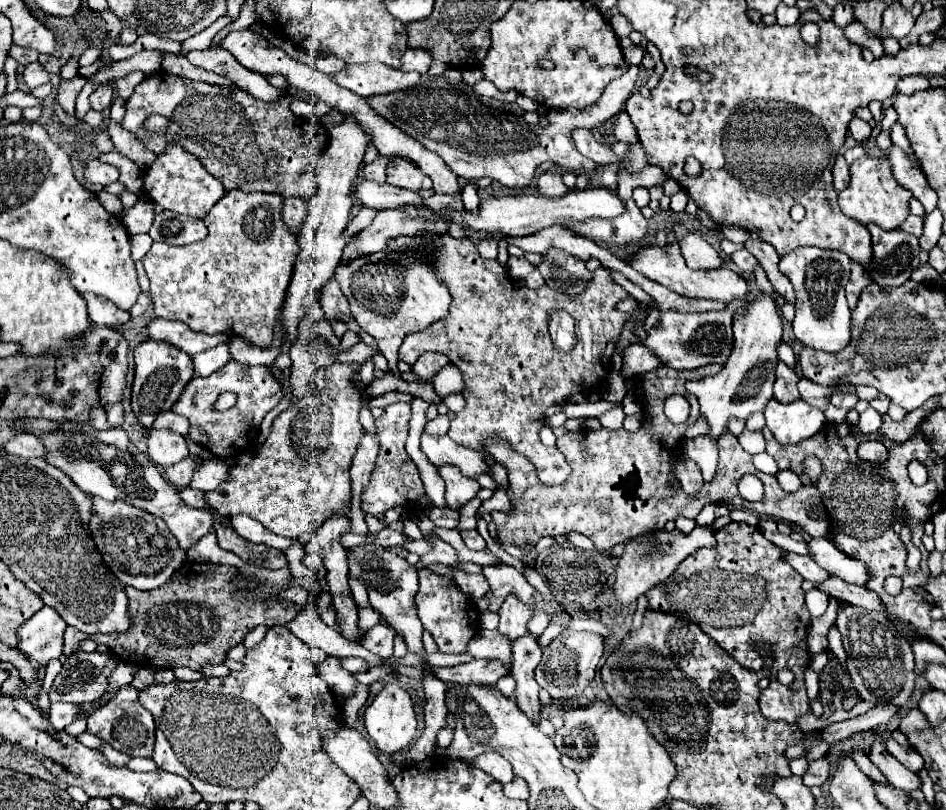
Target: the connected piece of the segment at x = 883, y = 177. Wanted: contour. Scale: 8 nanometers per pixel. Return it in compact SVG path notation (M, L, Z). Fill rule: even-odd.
M861 157L857 161L853 161L851 165L851 183L845 187L843 193L839 193L839 207L841 211L863 223L877 223L881 229L891 231L897 229L909 215L909 199L911 199L911 191L903 189L891 175L891 167L887 161L877 161L869 159L869 157Z

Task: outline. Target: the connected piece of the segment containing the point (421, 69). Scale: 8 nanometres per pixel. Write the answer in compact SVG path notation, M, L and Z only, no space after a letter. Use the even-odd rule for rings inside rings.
M407 49L401 57L401 71L417 71L417 73L427 73L431 65L431 55L423 49Z

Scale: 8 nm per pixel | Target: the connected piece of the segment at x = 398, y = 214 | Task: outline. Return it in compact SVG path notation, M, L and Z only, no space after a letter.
M379 211L371 225L345 245L341 265L349 265L351 261L375 251L383 251L391 239L413 235L421 229L427 229L427 223L419 223L419 219L415 219L415 215L407 215L407 211Z

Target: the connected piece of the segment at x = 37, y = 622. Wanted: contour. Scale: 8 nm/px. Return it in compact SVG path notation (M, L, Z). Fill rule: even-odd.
M43 607L17 629L17 651L39 665L63 655L63 631L67 623L51 607Z

